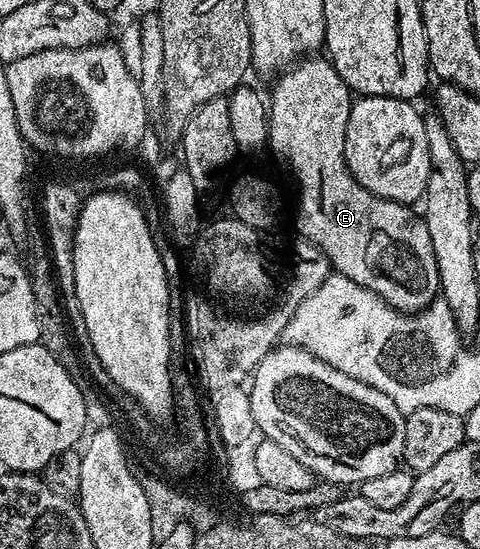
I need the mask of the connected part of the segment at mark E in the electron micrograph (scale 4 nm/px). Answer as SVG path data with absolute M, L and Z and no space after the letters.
M303 57L293 67L287 67L285 71L281 72L273 80L273 83L275 82L274 92L269 92L268 95L268 106L270 108L268 147L269 150L274 150L274 155L278 158L279 165L290 174L290 179L294 182L294 219L298 222L298 227L296 227L297 234L301 235L307 244L319 247L328 257L331 268L337 274L356 281L356 285L360 285L364 289L372 289L372 293L376 293L385 303L392 305L397 311L405 311L407 313L420 312L430 306L440 295L438 262L436 261L436 253L432 253L432 237L428 237L426 220L419 212L418 215L414 212L415 208L413 206L397 203L396 201L388 201L384 197L376 197L376 193L364 189L364 185L360 185L352 177L344 157L344 133L348 129L348 113L352 102L352 92L348 84L340 77L340 73L336 73L336 69L330 63L329 58L318 58Z

